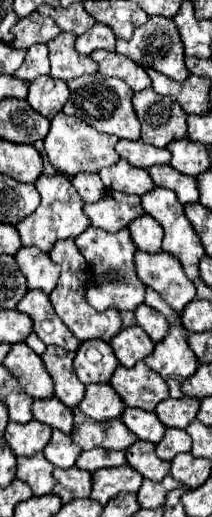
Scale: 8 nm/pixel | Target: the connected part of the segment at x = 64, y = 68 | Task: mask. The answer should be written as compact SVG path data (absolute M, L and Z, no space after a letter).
M60 33L56 39L48 41L50 49L50 65L52 65L52 77L70 81L80 75L92 75L98 71L96 63L88 55L80 55L74 49L76 35L72 33Z

